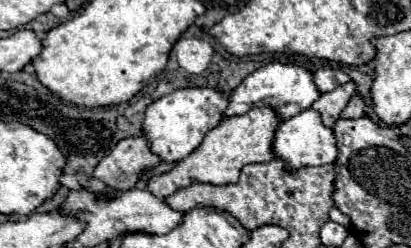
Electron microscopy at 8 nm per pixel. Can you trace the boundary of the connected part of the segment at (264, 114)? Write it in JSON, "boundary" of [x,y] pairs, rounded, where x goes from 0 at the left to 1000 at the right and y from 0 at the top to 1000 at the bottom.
{"boundary":[[[662,431],[608,440],[594,464],[550,472],[526,520],[501,536],[491,585],[477,609],[467,609],[453,641],[443,641],[428,665],[428,681],[418,681],[414,698],[389,706],[389,714],[370,714],[355,746],[355,762],[365,778],[375,778],[380,794],[399,802],[399,794],[418,786],[428,762],[457,754],[472,730],[516,738],[516,746],[574,738],[594,665],[603,665],[603,657],[652,657],[672,633],[667,625],[667,544],[672,544],[672,520],[676,520],[681,496],[686,496],[686,480],[681,480],[676,448],[662,440]]]}

